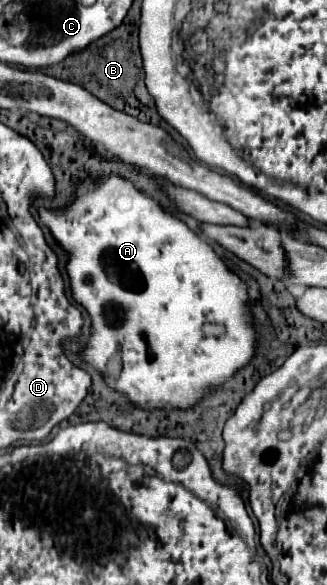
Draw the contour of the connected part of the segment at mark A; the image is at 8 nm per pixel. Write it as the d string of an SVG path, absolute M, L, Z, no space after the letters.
M88 177L86 181L78 184L76 201L70 207L59 210L40 209L40 217L42 217L42 223L52 231L54 239L68 251L68 255L70 255L68 275L70 275L73 298L78 303L82 303L92 317L94 329L92 329L90 345L84 351L84 359L88 363L92 363L106 377L106 383L112 389L122 391L132 403L136 403L144 409L158 409L158 407L164 407L166 403L170 403L172 407L180 407L180 409L192 407L192 405L196 405L196 401L200 401L204 395L208 395L210 387L222 385L224 381L228 381L234 375L234 371L238 371L242 365L246 365L252 359L256 335L254 335L254 329L250 327L250 313L248 313L248 305L246 305L248 303L246 285L220 261L220 257L212 251L212 247L200 235L190 231L180 219L162 211L162 207L156 201L142 195L138 189L132 187L132 183L128 183L120 177L102 180Z

